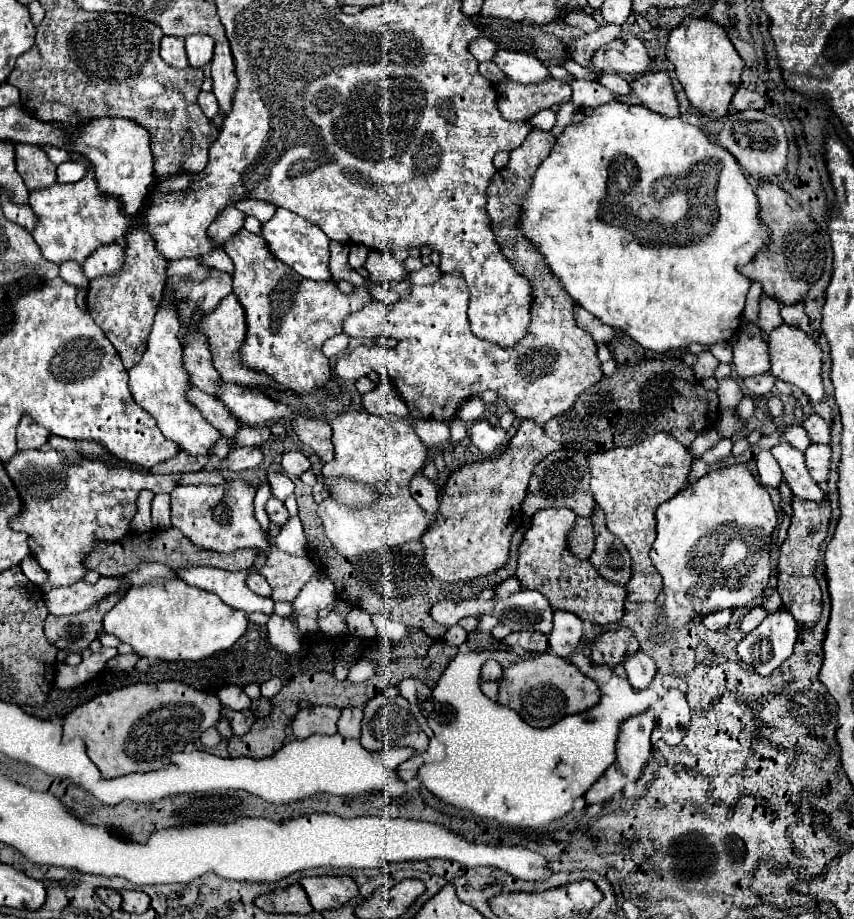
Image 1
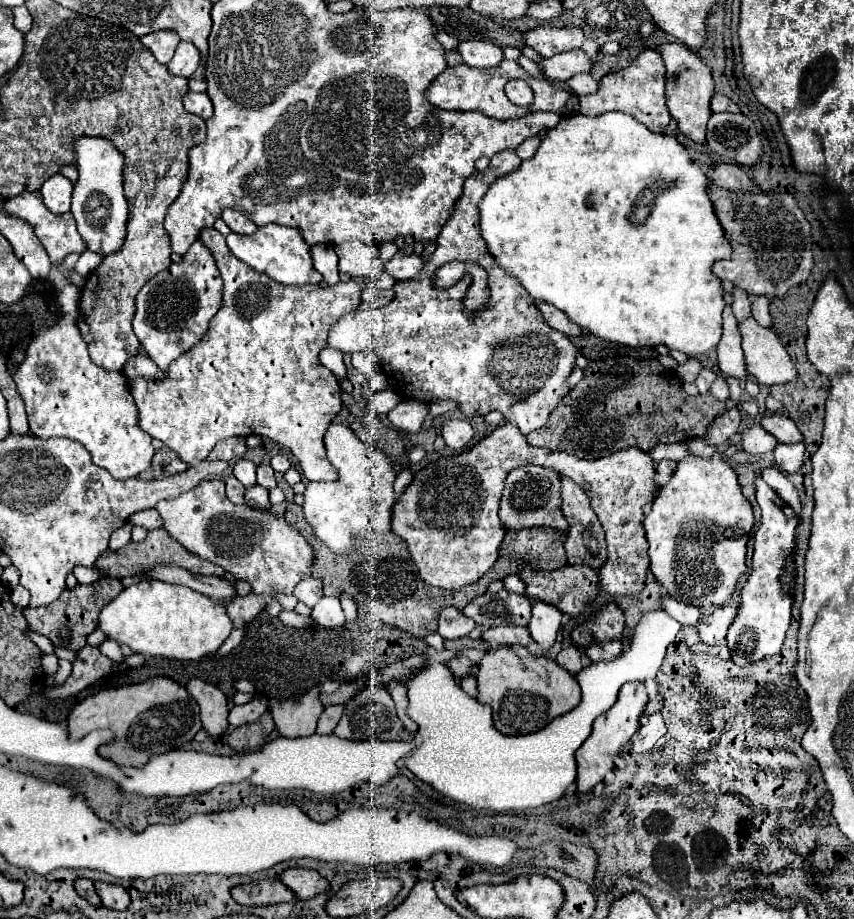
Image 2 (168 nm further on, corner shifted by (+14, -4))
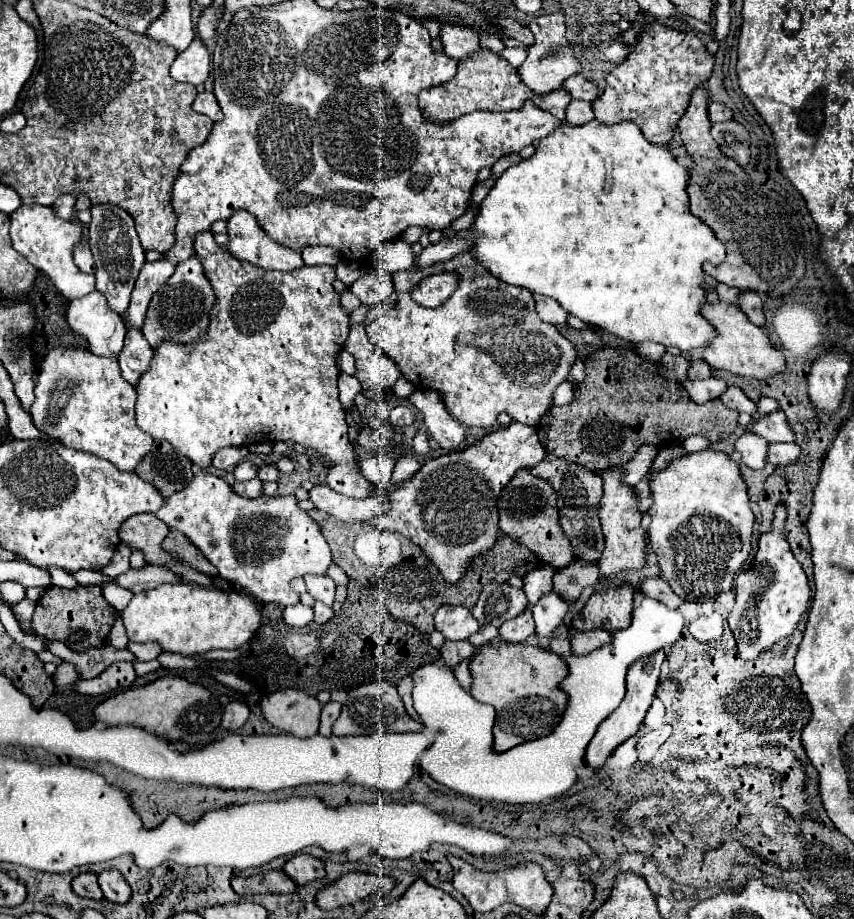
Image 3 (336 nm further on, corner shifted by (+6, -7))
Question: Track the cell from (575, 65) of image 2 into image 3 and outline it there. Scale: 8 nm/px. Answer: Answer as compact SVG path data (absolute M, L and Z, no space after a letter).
M561 11L533 17L529 29L535 35L535 43L529 47L529 57L525 59L525 63L517 69L527 87L531 87L535 93L547 93L553 89L561 89L565 79L581 73L581 61L575 55L575 45L565 37L565 21Z

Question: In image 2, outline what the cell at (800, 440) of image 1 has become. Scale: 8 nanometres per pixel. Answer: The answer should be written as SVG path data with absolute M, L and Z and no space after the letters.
M755 424L755 426L751 426L751 428L747 428L747 430L741 432L741 448L747 454L763 456L763 454L773 452L775 446L777 446L775 436L771 436L769 432L765 432L759 424Z

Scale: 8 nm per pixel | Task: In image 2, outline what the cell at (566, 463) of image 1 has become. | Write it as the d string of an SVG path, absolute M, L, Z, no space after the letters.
M519 466L513 472L509 472L505 480L505 488L501 494L499 504L499 518L501 524L507 530L521 530L521 528L533 528L533 526L549 526L559 532L567 532L569 524L559 508L559 476L551 468L543 466Z

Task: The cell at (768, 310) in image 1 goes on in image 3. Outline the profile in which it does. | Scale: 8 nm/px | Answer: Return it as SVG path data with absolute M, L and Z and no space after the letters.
M717 285L717 291L719 291L719 297L721 297L721 301L725 301L725 303L733 303L733 305L737 305L739 303L739 299L741 299L741 289L737 289L737 287L729 287L729 285Z

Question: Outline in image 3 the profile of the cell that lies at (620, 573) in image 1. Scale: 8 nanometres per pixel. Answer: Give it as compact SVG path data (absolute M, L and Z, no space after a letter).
M549 453L545 461L541 461L537 467L531 469L533 475L549 479L553 483L553 489L557 491L557 505L561 515L561 527L565 535L569 535L575 557L583 559L587 563L597 563L601 559L601 553L605 549L605 535L601 531L599 521L599 499L603 495L603 483L601 477L585 467L577 467L575 463L567 463L565 459L559 459L557 455Z

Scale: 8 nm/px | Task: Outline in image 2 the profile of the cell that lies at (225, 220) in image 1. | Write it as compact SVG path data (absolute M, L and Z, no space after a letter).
M191 244L181 262L171 264L165 272L153 276L135 296L133 330L147 356L165 370L175 358L193 348L207 332L209 320L221 308L221 276L211 252L199 244Z

